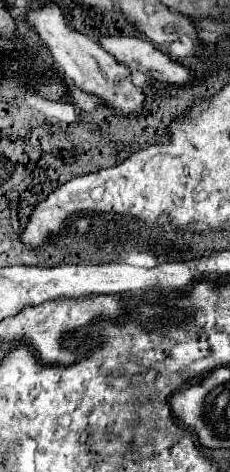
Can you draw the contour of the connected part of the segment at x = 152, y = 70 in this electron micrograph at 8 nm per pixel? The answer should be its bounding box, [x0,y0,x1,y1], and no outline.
[99,35,193,85]

